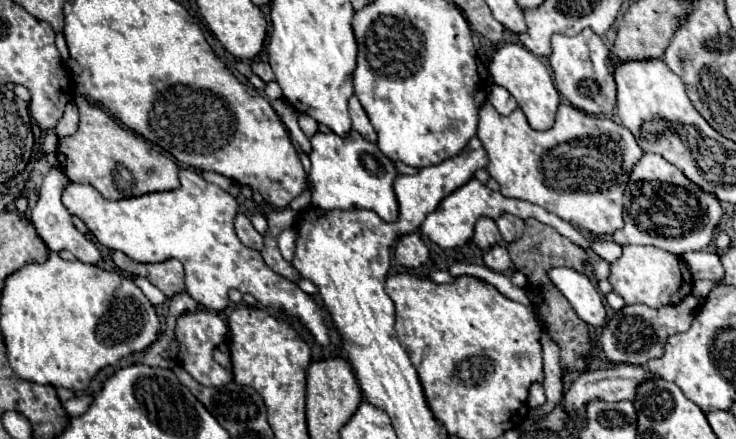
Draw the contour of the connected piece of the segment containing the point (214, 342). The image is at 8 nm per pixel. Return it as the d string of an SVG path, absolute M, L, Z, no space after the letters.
M198 310L194 314L180 314L176 318L176 336L178 336L178 360L182 368L200 384L204 386L224 386L232 380L232 372L224 370L220 364L214 362L212 350L228 338L228 326L216 312Z

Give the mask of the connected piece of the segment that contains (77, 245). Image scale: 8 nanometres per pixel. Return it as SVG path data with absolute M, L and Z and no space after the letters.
M52 166L52 168L48 170L48 174L44 176L42 184L40 184L38 202L36 202L36 206L30 210L30 222L32 222L32 226L36 228L38 236L44 240L44 244L48 246L50 252L70 250L78 260L88 262L88 264L96 264L96 262L102 258L100 250L96 248L94 242L86 240L86 236L76 230L76 226L72 224L72 214L70 214L70 212L64 208L64 204L62 204L62 192L64 192L64 188L66 188L68 184L70 184L70 182L68 182L68 178L64 176L64 172L62 172L60 168L54 168L54 166Z

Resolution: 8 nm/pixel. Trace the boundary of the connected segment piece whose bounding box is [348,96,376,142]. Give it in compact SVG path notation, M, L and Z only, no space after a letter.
M352 96L352 98L348 100L348 106L350 106L352 128L354 128L356 132L360 132L368 142L376 142L376 132L374 132L374 128L372 128L372 124L370 124L370 120L368 120L362 104L358 102L358 98Z

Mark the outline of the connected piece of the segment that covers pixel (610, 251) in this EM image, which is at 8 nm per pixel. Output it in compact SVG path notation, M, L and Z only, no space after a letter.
M476 178L470 180L470 182L466 182L466 184L460 186L458 190L454 190L450 196L446 196L446 198L438 204L438 208L426 216L426 220L424 220L422 226L420 226L420 232L422 232L422 236L428 236L434 244L438 244L440 248L458 248L458 246L464 246L464 244L468 243L468 240L472 238L476 220L478 220L480 216L492 216L492 218L496 220L496 218L498 218L500 214L504 214L504 212L510 212L510 214L520 216L520 218L524 218L524 220L532 216L532 218L536 218L536 220L540 220L540 222L544 222L544 224L556 228L558 233L568 238L573 243L585 249L594 250L594 252L596 252L602 260L606 260L606 262L614 262L614 260L620 256L620 252L622 252L622 246L616 244L614 240L604 240L604 242L602 242L602 240L596 240L596 242L589 242L571 224L560 220L556 214L550 214L550 212L546 212L544 208L536 206L536 204L528 204L528 202L524 202L524 200L506 198L506 196L502 196L500 192L492 192L490 188L486 188L484 184L480 184Z

